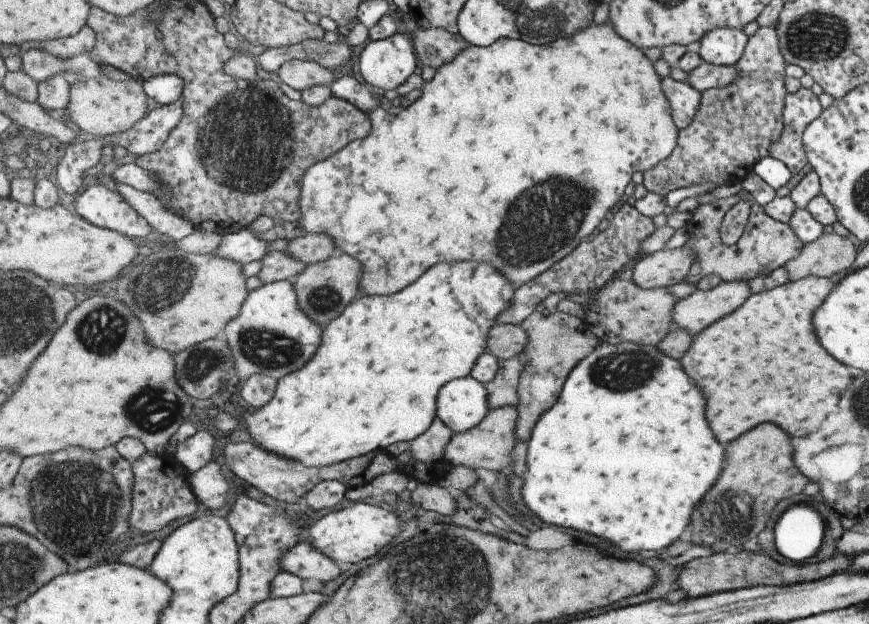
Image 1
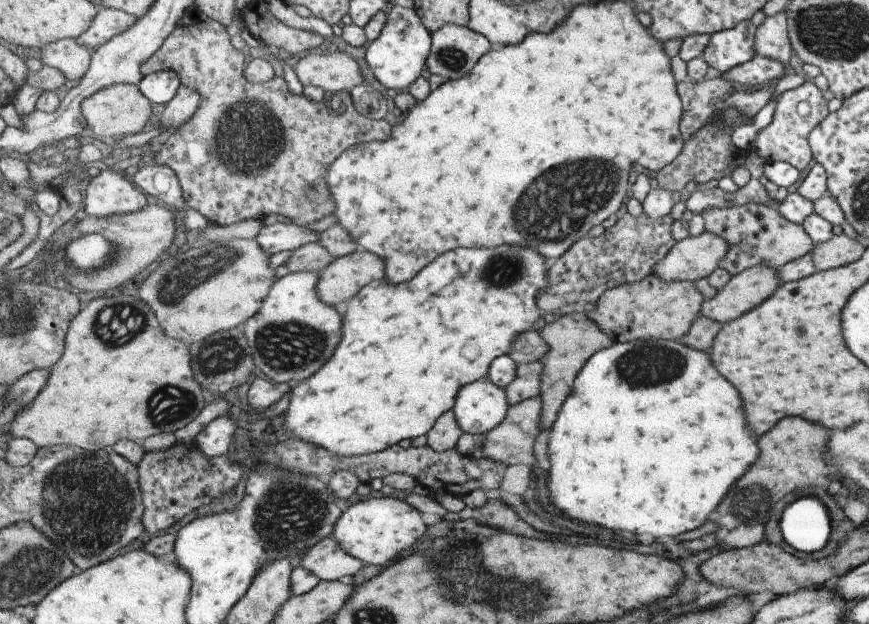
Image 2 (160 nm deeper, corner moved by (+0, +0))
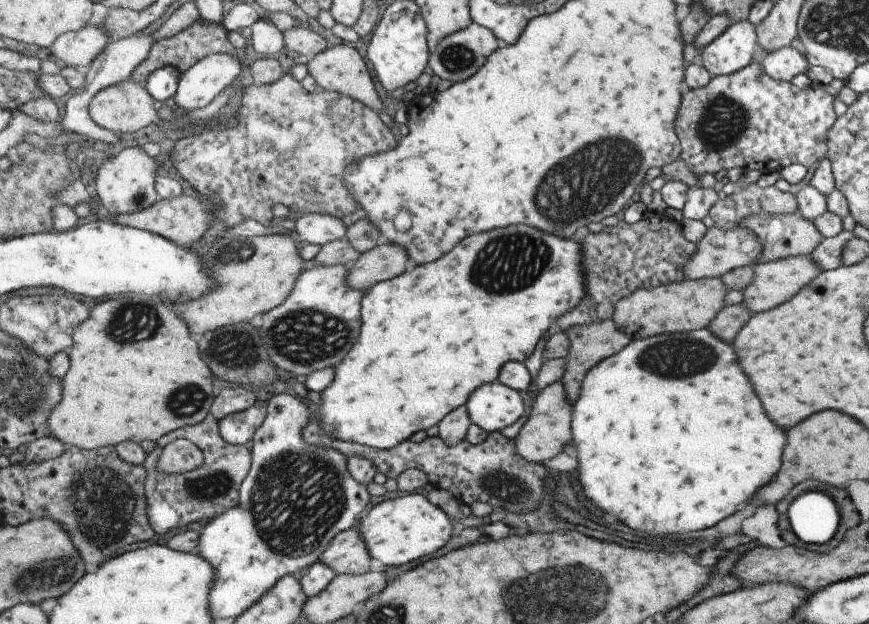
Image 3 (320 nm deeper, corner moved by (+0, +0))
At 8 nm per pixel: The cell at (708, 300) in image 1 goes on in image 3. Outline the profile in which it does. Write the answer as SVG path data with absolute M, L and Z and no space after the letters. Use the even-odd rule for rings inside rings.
M811 256L787 257L777 261L768 261L756 264L753 268L753 278L751 282L741 290L741 304L747 306L747 310L752 315L761 313L783 302L786 302L801 286L807 286L810 282L822 272L821 268L811 260Z

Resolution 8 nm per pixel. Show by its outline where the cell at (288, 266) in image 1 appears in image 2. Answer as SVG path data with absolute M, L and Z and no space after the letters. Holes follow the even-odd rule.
M311 242L293 251L289 260L285 263L285 267L289 273L299 271L319 273L327 268L333 260L336 260L336 258L327 248Z

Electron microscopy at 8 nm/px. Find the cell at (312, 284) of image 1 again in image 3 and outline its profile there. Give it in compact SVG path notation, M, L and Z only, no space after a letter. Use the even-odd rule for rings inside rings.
M384 242L363 253L353 264L347 276L347 286L353 290L367 290L406 273L411 267L410 255L405 246Z

